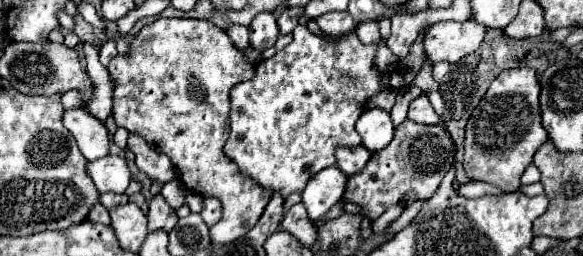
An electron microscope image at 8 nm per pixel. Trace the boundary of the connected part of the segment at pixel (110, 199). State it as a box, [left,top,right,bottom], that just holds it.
[100,193,128,209]

